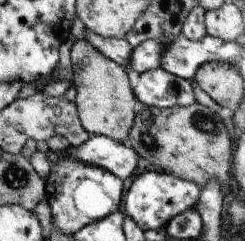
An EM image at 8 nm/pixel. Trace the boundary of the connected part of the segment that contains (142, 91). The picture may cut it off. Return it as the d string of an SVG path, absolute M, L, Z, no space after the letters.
M161 66L139 74L138 82L133 88L135 97L144 105L165 109L172 105L190 106L195 100L195 94L191 81L180 78L175 74L166 72Z

